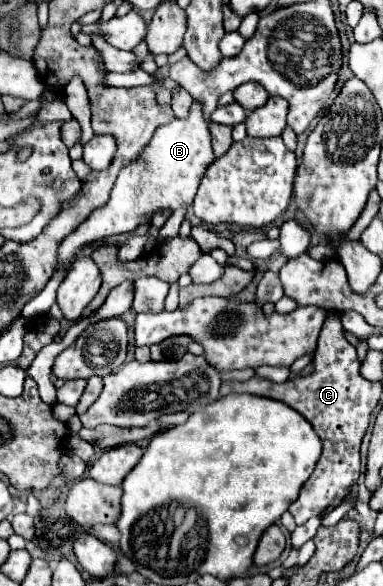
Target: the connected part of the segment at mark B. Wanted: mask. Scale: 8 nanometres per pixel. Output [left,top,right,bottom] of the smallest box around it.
[59,101,215,267]

